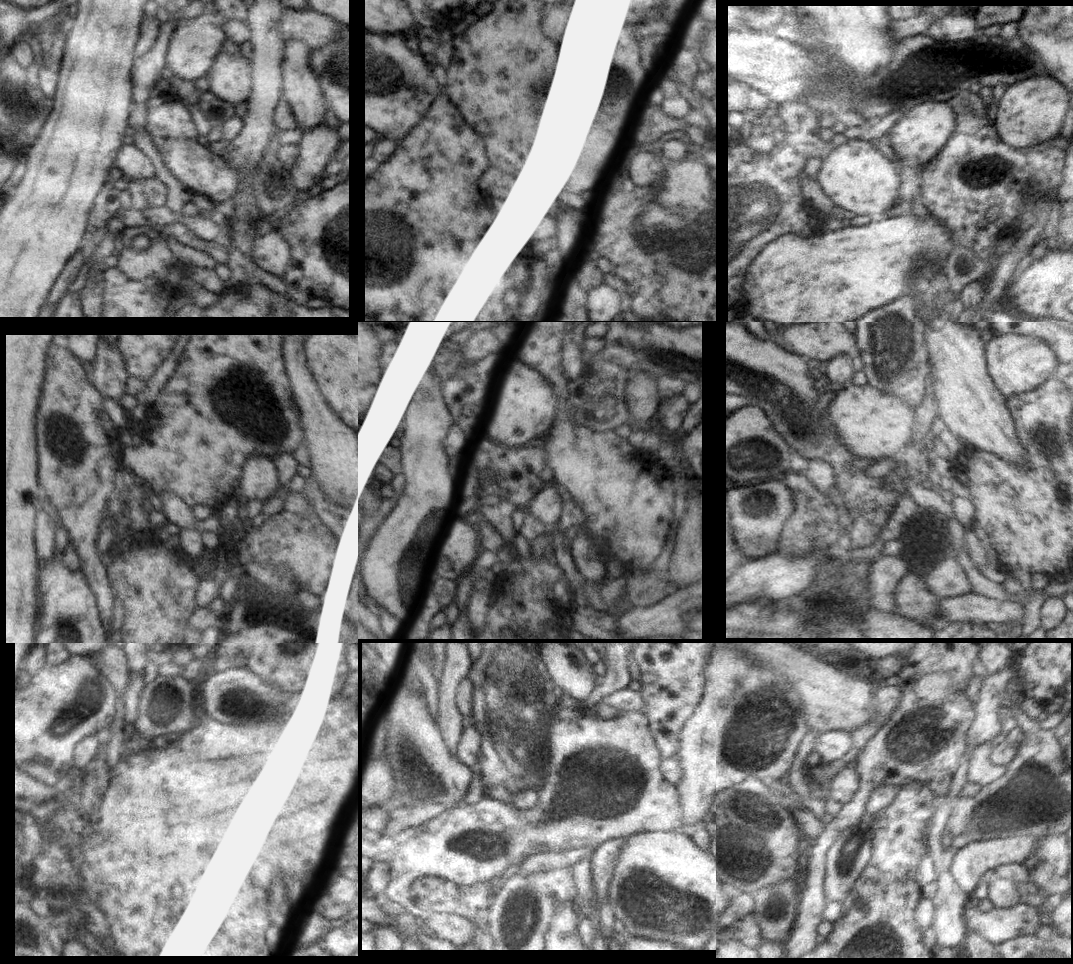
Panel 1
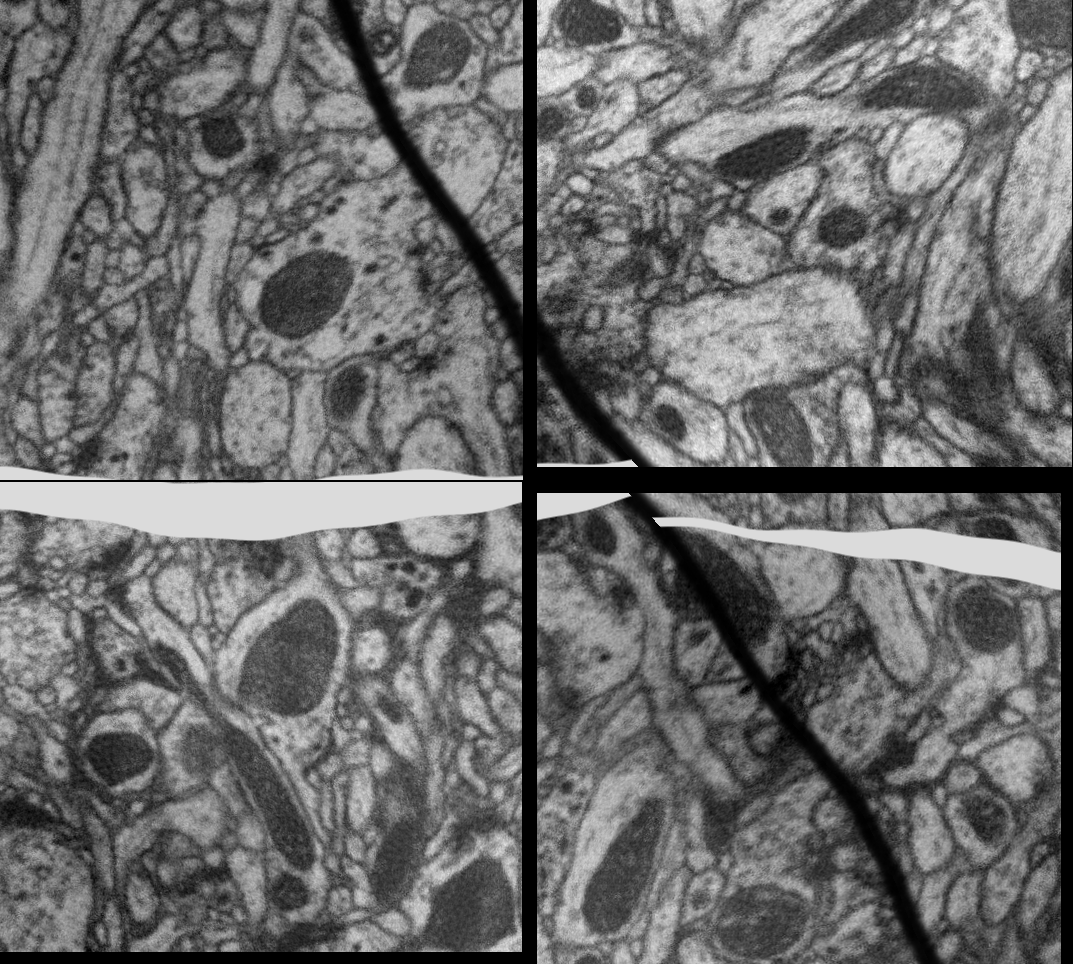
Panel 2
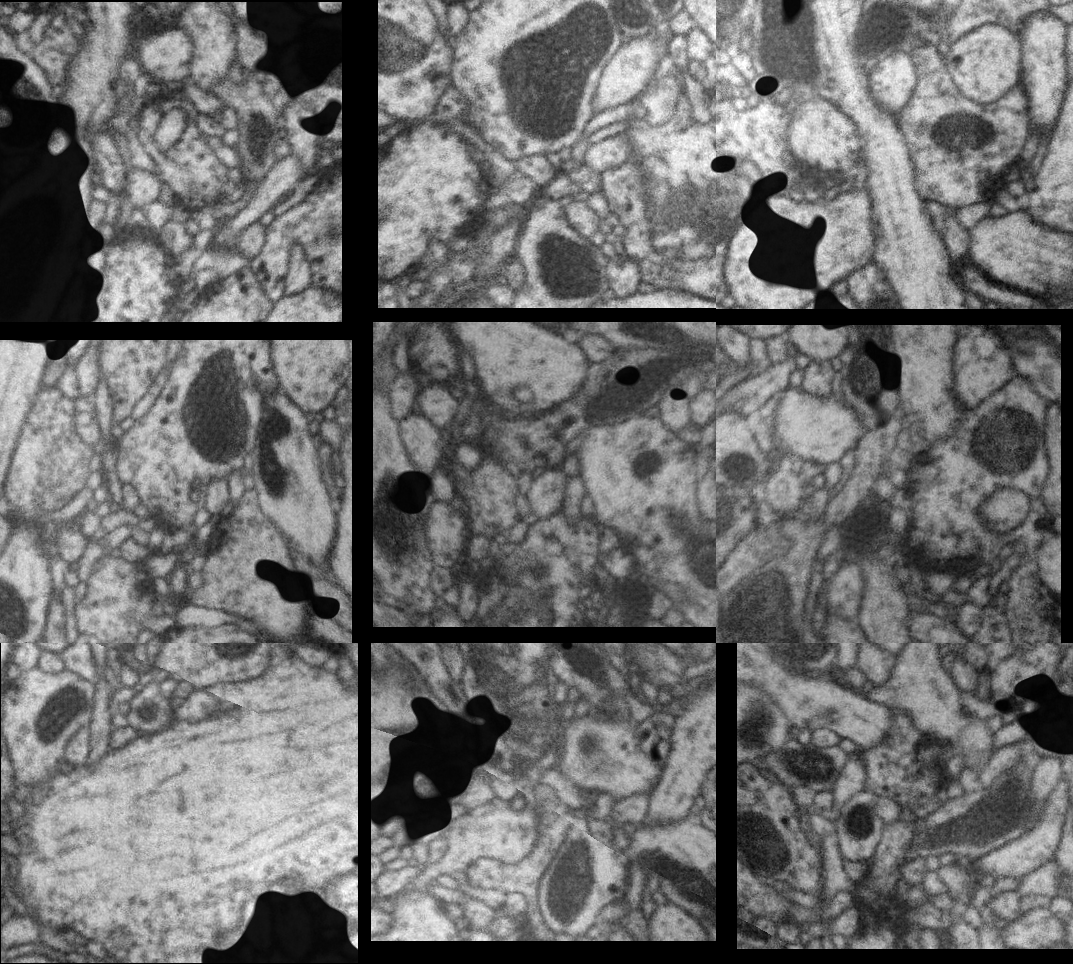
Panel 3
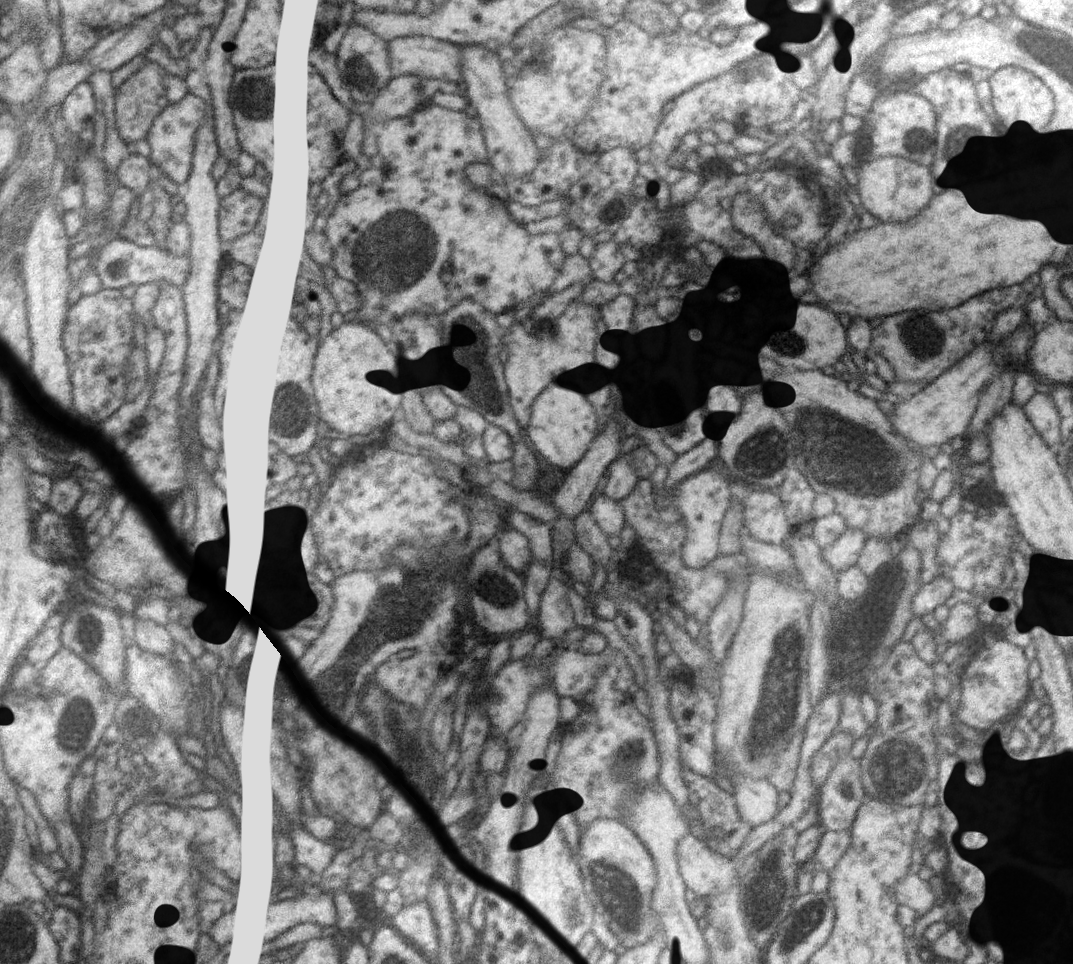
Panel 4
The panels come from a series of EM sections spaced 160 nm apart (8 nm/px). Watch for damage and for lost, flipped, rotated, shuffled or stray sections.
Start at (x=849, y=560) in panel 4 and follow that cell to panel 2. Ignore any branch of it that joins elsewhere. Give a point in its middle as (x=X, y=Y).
(x=736, y=703)

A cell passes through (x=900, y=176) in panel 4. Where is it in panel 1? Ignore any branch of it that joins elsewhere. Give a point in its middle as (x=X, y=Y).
(x=861, y=180)

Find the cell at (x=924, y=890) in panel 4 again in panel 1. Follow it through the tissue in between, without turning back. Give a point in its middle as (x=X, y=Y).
(x=974, y=859)

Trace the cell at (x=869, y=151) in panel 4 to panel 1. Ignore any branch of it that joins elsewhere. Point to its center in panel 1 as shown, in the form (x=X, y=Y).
(x=921, y=135)

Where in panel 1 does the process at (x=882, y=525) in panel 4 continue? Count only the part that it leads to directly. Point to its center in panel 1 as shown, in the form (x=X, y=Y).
(x=780, y=382)

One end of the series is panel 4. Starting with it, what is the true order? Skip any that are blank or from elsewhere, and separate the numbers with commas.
4, 2, 1, 3

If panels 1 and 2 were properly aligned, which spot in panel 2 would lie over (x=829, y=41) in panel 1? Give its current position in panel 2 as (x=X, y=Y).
(x=708, y=109)

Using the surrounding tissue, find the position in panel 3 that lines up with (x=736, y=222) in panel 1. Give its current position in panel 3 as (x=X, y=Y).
(x=729, y=192)

